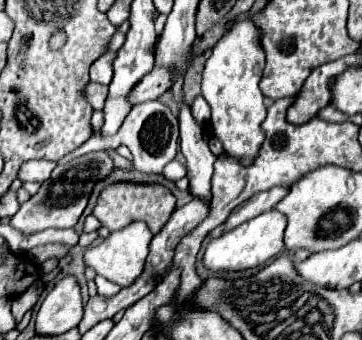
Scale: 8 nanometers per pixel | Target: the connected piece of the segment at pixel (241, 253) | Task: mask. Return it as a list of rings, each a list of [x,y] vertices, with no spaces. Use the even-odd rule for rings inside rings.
[[[270,210],[266,214],[260,214],[244,224],[240,224],[238,228],[222,234],[220,238],[212,240],[204,252],[204,258],[202,258],[202,264],[204,268],[212,270],[212,272],[238,272],[238,270],[248,270],[248,268],[256,268],[256,266],[262,266],[266,264],[270,258],[278,256],[284,248],[284,242],[282,242],[282,234],[284,234],[284,228],[286,228],[286,218],[276,212],[276,210]]]

